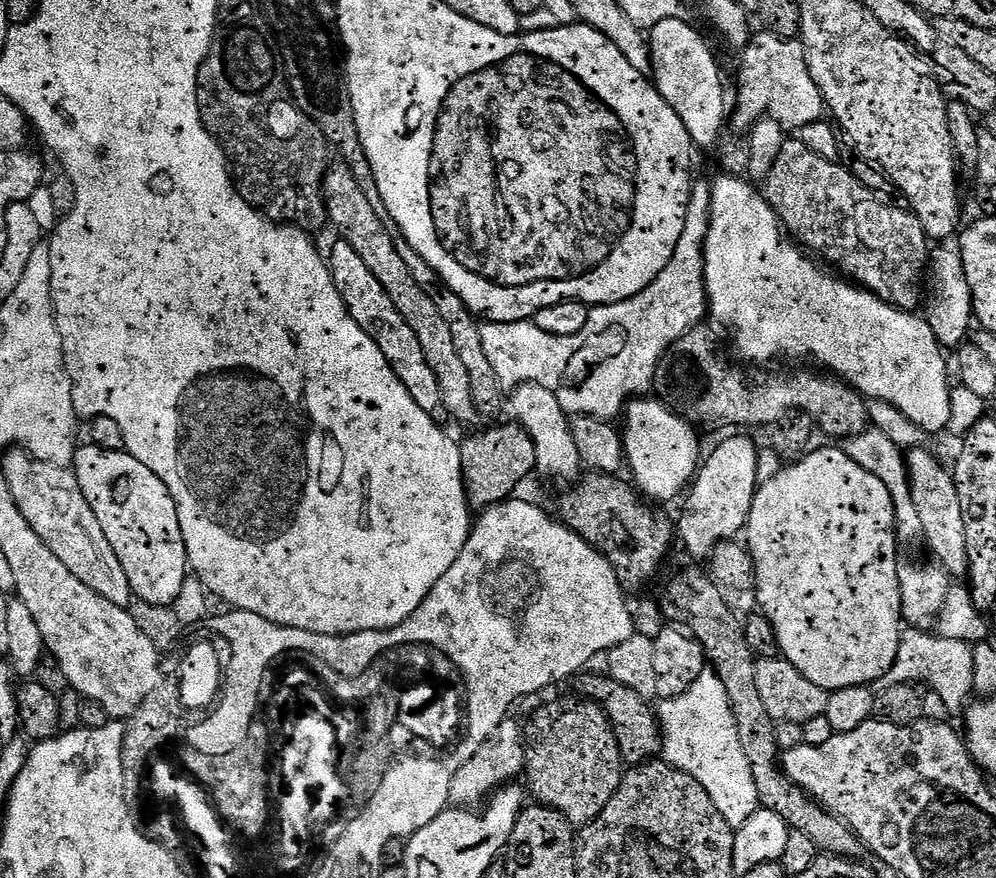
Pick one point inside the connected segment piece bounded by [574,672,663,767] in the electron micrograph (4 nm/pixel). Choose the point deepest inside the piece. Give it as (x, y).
(637, 729)

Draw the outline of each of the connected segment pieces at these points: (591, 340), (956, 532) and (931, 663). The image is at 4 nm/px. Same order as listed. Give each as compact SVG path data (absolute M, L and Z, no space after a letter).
M693 187L686 226L666 270L634 298L593 307L586 326L578 334L551 336L526 320L513 324L484 322L480 325L483 346L492 344L492 352L500 352L500 360L512 360L512 380L544 386L558 398L565 412L615 421L630 398L639 397L653 387L656 367L665 350L706 316L704 240L711 217L711 187Z
M927 447L911 449L907 453L908 480L912 487L914 506L924 527L923 539L928 540L928 548L940 559L939 567L949 577L960 578L968 575L968 554L966 544L966 523L962 522L961 503L953 473L935 456L927 452Z
M908 628L901 633L898 658L894 667L888 672L887 679L891 683L923 684L924 682L934 690L950 711L962 712L975 693L974 670L974 651L971 645L962 641L944 639L925 629Z

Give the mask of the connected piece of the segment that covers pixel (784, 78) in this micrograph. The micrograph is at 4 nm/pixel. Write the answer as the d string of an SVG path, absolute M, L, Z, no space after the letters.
M762 30L751 37L741 56L741 70L738 76L740 90L734 116L736 129L743 130L743 132L749 131L757 120L769 116L778 121L784 131L798 132L801 128L817 122L823 117L826 110L824 100L817 84L810 76L809 67L806 66L804 45L800 43L799 39L782 40L776 35Z

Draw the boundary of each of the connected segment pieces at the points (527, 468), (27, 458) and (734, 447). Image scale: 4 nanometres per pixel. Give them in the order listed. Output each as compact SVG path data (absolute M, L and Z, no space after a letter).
M519 422L488 428L460 444L460 465L464 471L464 492L472 510L493 508L513 495L528 475L536 472L534 442Z
M20 446L9 447L3 456L2 475L10 486L10 494L14 494L18 510L22 510L22 518L30 522L34 534L38 534L38 538L54 550L54 558L58 558L58 562L62 562L62 566L78 578L78 582L86 582L86 586L90 586L94 594L106 598L106 602L128 608L134 597L126 570L122 570L122 562L118 562L114 546L106 542L102 522L98 522L94 510L90 510L90 502L86 502L86 494L82 494L82 486L78 486L75 471L71 467L63 468L37 460Z
M732 436L713 450L709 460L707 457L701 463L687 493L688 501L684 504L680 520L678 516L678 544L684 547L686 555L703 561L720 543L735 541L747 529L750 506L758 487L756 479L760 456L750 437Z

